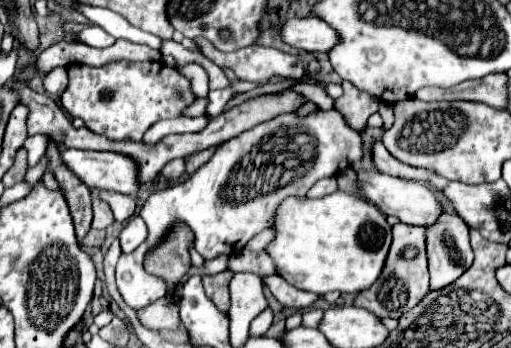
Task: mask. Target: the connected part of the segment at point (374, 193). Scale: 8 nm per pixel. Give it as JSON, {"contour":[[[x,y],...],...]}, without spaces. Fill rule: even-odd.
{"contour":[[[358,171],[358,177],[360,177],[364,199],[374,203],[382,213],[398,217],[406,225],[422,225],[422,227],[434,225],[438,221],[438,217],[444,213],[440,199],[424,183],[390,177],[390,175],[384,175],[380,171]]]}

